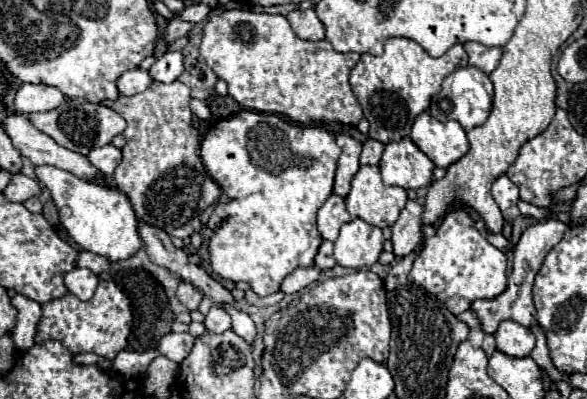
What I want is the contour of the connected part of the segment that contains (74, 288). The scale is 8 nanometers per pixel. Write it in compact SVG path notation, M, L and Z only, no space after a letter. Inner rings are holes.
M71 269L65 277L65 287L69 293L79 297L81 301L89 301L97 289L97 275L89 269Z

